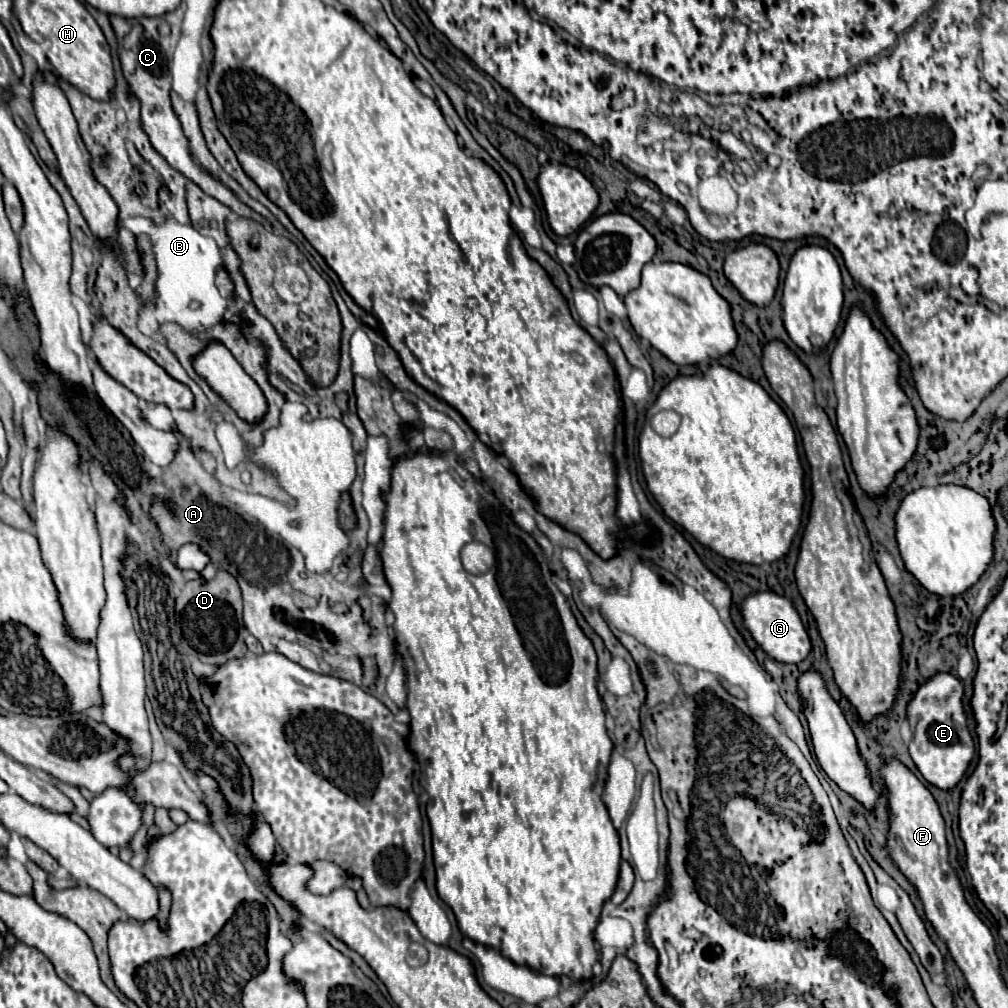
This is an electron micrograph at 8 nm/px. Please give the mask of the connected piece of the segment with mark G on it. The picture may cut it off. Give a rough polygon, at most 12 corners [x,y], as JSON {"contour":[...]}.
{"contour":[[756,592],[742,602],[746,628],[774,660],[812,650],[788,598]]}

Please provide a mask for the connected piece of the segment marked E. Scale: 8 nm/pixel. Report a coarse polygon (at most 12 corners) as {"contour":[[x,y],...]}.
{"contour":[[936,674],[908,704],[910,756],[952,790],[976,752],[956,676]]}

